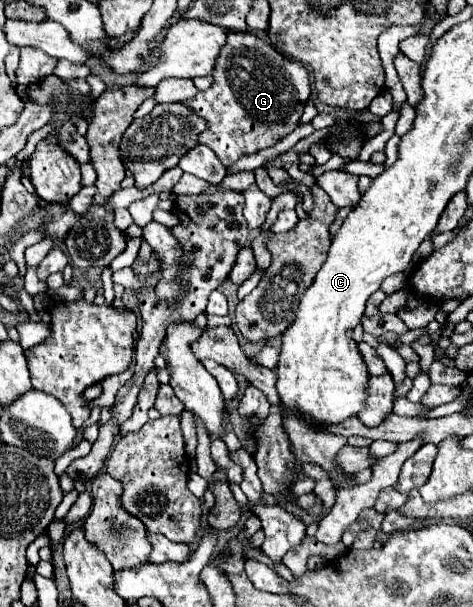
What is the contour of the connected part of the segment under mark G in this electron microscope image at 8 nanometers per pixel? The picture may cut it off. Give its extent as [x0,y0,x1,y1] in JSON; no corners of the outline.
[183,32,311,166]

